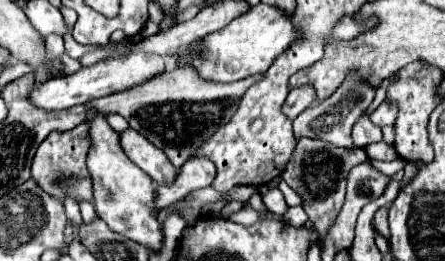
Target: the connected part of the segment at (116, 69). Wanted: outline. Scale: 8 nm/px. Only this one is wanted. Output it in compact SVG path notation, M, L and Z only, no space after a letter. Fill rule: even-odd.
M132 52L130 56L126 56L124 60L110 60L110 62L98 62L90 68L80 68L78 72L66 76L66 78L50 78L42 84L34 84L30 88L28 100L32 102L32 106L42 108L42 110L64 110L76 104L84 104L108 94L114 94L118 90L126 90L138 82L144 82L146 78L152 78L154 74L160 74L166 68L164 60L152 54L144 54L144 52Z

